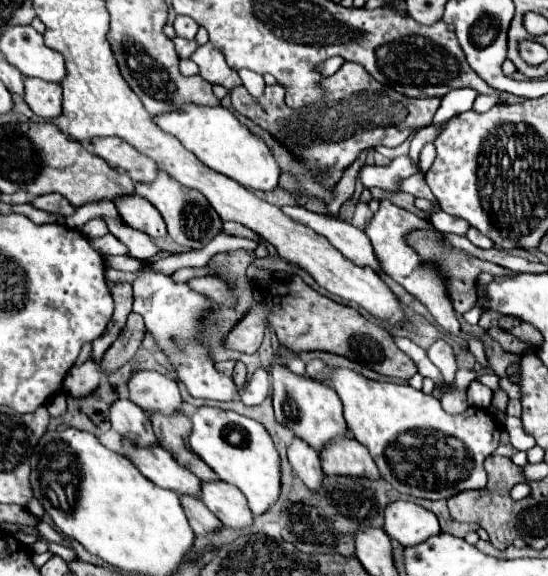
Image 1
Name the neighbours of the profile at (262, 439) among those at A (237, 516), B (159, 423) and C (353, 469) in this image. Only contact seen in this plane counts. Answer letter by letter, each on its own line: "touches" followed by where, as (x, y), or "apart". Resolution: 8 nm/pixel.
A: touches (243, 493)
B: touches (197, 454)
C: apart

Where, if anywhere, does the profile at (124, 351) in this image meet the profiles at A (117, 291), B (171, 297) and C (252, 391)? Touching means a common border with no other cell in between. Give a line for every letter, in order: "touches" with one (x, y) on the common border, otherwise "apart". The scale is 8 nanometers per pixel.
A: touches (116, 337)
B: touches (141, 317)
C: apart

